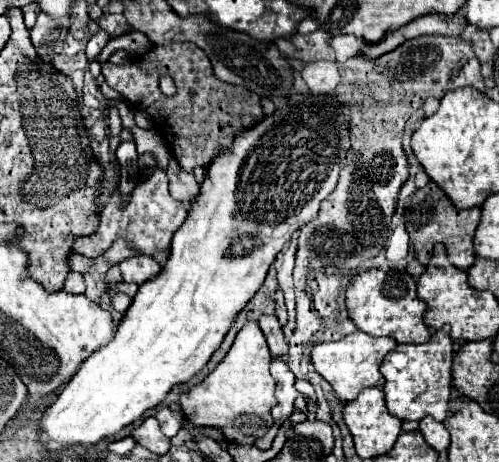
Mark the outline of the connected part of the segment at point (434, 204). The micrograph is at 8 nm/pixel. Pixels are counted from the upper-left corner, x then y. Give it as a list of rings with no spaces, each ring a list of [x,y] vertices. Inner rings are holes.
[[[429,181],[423,189],[417,189],[417,193],[413,195],[411,205],[405,213],[405,227],[407,227],[407,233],[415,247],[415,255],[419,257],[419,263],[427,265],[431,259],[433,245],[443,243],[447,247],[451,263],[455,267],[467,271],[473,265],[473,261],[477,259],[475,249],[473,249],[473,237],[475,237],[475,229],[479,225],[479,217],[481,217],[479,207],[457,209],[451,203],[451,199],[445,195],[445,191],[437,187],[435,181]]]

